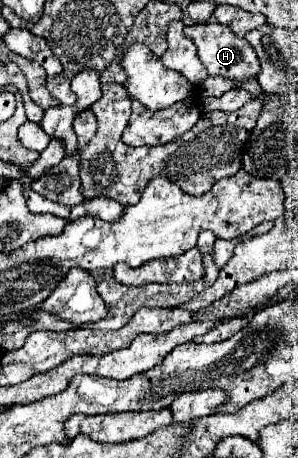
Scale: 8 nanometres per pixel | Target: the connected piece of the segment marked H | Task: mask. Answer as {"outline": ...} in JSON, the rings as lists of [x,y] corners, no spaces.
{"outline":[[[220,23],[190,25],[184,29],[184,35],[196,43],[198,57],[204,63],[210,77],[226,77],[226,79],[236,81],[236,83],[246,83],[252,77],[258,77],[260,61],[258,61],[254,49],[248,45],[246,39],[236,37],[236,33],[226,29],[226,25],[220,25]]]}

